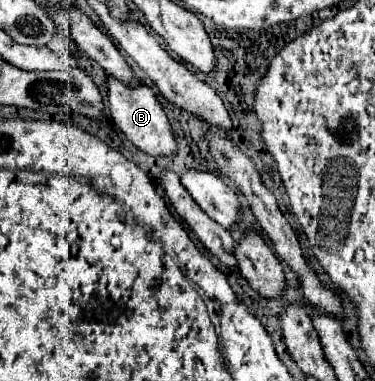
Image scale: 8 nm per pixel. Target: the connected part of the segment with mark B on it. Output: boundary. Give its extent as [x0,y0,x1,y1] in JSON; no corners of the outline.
[108,78,178,156]

